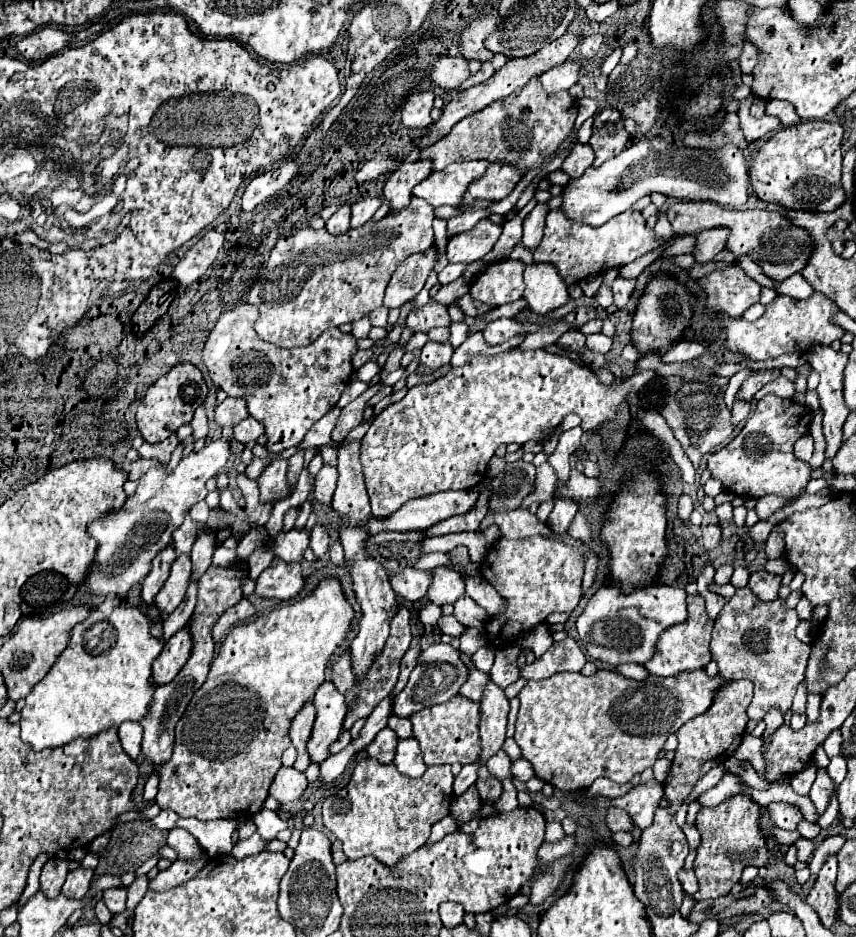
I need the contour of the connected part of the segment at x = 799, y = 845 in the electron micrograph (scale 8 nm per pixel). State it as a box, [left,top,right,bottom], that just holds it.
[794,838,815,862]

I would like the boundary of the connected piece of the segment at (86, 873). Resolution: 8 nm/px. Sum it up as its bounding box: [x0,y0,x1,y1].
[62,867,94,899]

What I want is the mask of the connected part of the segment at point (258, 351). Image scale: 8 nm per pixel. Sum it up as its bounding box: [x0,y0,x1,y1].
[204,305,358,453]

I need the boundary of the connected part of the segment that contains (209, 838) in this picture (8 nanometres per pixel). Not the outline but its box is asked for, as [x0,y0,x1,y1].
[176,819,236,857]

